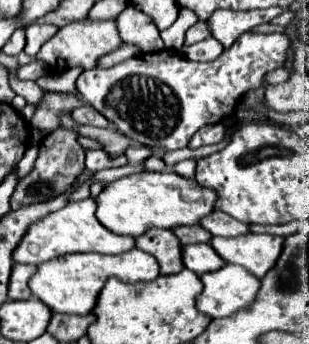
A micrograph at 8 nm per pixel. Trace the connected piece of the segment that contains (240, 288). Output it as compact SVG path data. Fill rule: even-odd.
M225 264L211 274L201 274L199 280L203 282L203 292L195 304L211 318L225 318L249 306L261 286L259 278L237 264Z

